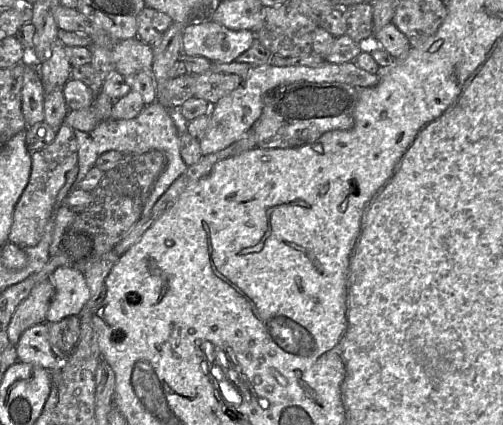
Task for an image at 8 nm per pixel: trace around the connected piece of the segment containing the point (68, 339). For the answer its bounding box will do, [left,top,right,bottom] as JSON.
[48,315,80,359]

